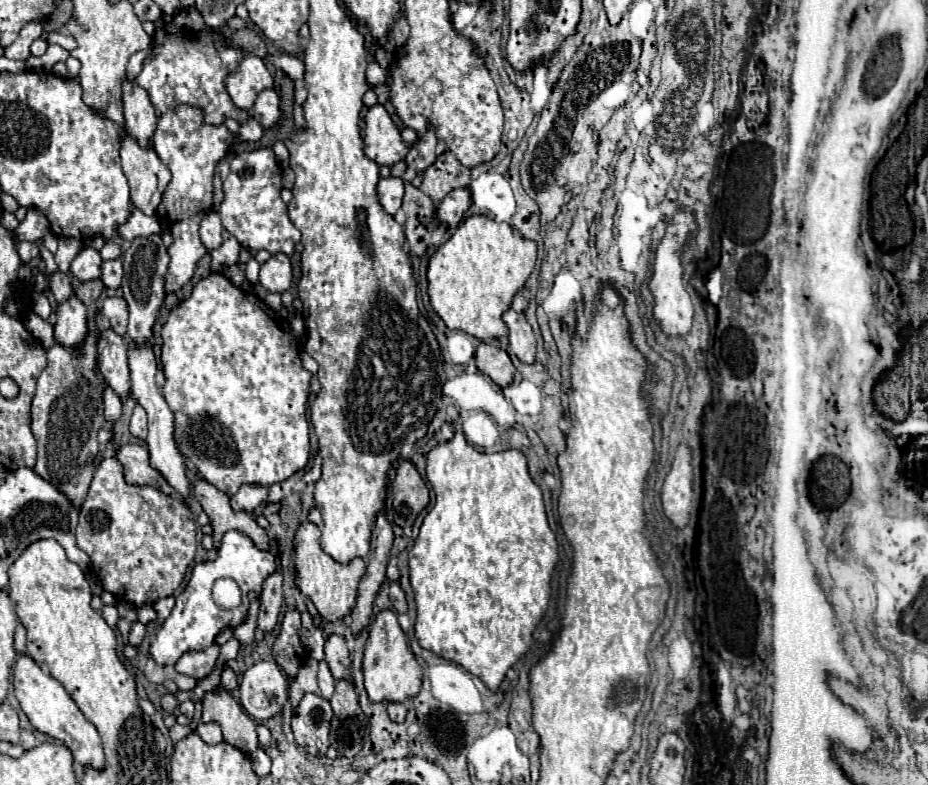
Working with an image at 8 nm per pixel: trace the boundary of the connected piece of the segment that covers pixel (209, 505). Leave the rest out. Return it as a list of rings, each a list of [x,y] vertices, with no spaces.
[[[199,480],[193,486],[193,494],[199,500],[199,504],[203,506],[205,514],[211,520],[211,528],[213,528],[213,548],[219,550],[221,546],[221,538],[225,532],[229,530],[237,530],[241,534],[245,534],[247,538],[251,538],[251,542],[259,548],[259,550],[269,550],[269,538],[265,536],[265,532],[257,526],[255,518],[247,512],[233,512],[229,506],[229,496],[225,492],[219,492],[215,486],[211,486],[205,480]]]

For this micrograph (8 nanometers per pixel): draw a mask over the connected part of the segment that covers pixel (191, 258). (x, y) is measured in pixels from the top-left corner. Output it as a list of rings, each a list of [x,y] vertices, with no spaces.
[[[177,104],[173,110],[159,116],[151,142],[163,164],[171,170],[171,182],[167,184],[161,204],[157,208],[157,218],[161,226],[173,236],[173,244],[167,250],[171,258],[165,274],[167,292],[177,292],[183,284],[187,284],[195,272],[197,260],[207,254],[207,248],[199,238],[199,224],[213,210],[215,168],[237,140],[237,134],[233,134],[223,124],[207,124],[205,112],[199,106]]]

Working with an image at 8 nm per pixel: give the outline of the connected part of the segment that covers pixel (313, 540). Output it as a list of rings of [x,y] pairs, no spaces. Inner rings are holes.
[[[303,522],[295,534],[295,586],[301,594],[309,596],[315,604],[317,612],[323,620],[339,620],[349,614],[353,602],[357,598],[357,584],[361,574],[365,574],[365,562],[361,558],[349,562],[349,566],[341,566],[331,556],[327,556],[319,546],[319,528],[311,522]]]

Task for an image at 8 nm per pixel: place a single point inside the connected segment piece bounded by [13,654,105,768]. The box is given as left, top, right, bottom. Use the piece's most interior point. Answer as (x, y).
(50, 710)

